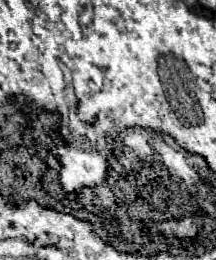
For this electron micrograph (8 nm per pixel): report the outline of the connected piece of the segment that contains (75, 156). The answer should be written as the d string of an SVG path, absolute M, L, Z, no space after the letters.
M53 145L51 154L60 161L60 185L72 199L84 187L104 185L110 175L110 153L100 151L82 151L81 148L58 147Z

